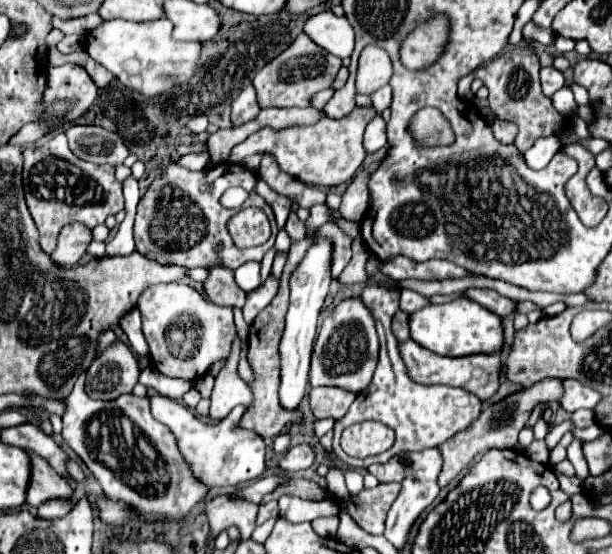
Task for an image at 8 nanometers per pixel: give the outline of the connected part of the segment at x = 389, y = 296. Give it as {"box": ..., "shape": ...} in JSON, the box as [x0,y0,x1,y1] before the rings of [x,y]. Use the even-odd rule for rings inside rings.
{"box":[332,284,472,468],"shape":[[[366,284],[362,290],[362,300],[364,300],[364,304],[370,304],[370,310],[374,312],[374,318],[376,318],[376,330],[378,330],[378,338],[380,338],[380,360],[378,360],[378,368],[376,368],[374,378],[372,378],[370,386],[366,388],[366,392],[360,392],[356,396],[354,404],[350,406],[350,412],[344,418],[336,420],[334,440],[332,440],[334,454],[344,464],[354,466],[354,468],[366,468],[374,462],[386,462],[386,460],[390,460],[390,456],[394,456],[402,450],[412,452],[412,450],[434,448],[434,446],[442,444],[444,440],[448,440],[458,430],[464,430],[472,422],[472,394],[470,392],[466,392],[462,388],[452,388],[452,386],[424,386],[424,384],[410,380],[404,360],[398,352],[400,342],[396,340],[396,336],[390,330],[392,316],[398,312],[398,296],[400,296],[400,290],[392,288],[388,284]],[[362,420],[378,420],[378,422],[390,426],[396,432],[394,446],[378,456],[368,456],[364,460],[352,458],[344,450],[340,450],[338,438],[340,438],[342,430],[348,428],[350,424],[356,424]]]}

